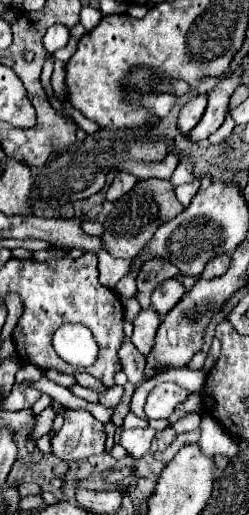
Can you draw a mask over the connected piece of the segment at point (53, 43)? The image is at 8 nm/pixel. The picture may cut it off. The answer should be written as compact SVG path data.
M53 24L47 30L47 34L43 38L43 44L45 44L47 52L53 54L57 48L63 48L67 44L67 40L69 40L69 28L63 26L63 24Z

